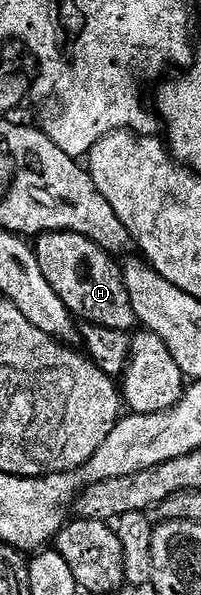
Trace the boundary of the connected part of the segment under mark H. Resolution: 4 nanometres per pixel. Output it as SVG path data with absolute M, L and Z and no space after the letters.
M49 231L36 236L35 250L43 277L47 277L51 289L59 293L59 301L63 301L78 320L126 333L138 326L118 260L95 245L95 241L71 231Z

